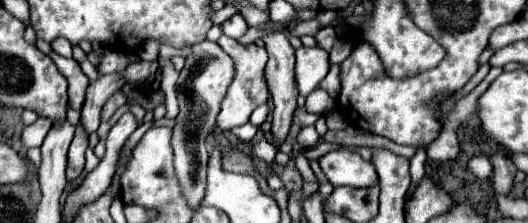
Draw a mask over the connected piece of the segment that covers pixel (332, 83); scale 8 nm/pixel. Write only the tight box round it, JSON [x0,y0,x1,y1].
[320,65,342,99]

